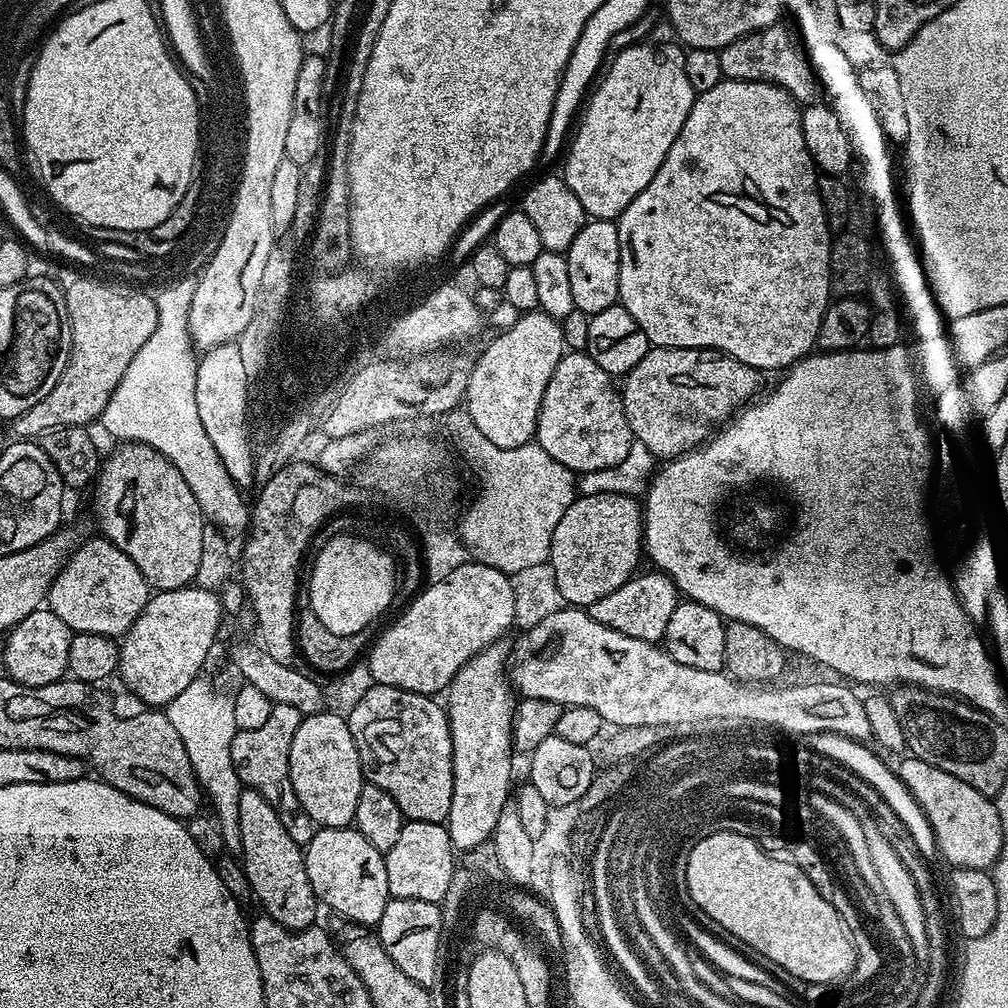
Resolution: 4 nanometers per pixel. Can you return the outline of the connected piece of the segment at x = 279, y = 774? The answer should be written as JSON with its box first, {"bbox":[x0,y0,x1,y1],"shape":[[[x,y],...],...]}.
{"bbox":[230,704,317,846],"shape":[[[273,704],[270,710],[270,718],[262,726],[254,730],[239,730],[230,744],[230,758],[234,764],[234,770],[244,788],[253,788],[266,798],[266,802],[278,805],[276,814],[282,826],[286,828],[286,834],[294,838],[294,842],[306,846],[314,838],[317,825],[302,810],[298,798],[294,794],[294,786],[290,782],[290,742],[294,742],[294,734],[298,734],[298,726],[302,717],[294,706],[282,706]]]}

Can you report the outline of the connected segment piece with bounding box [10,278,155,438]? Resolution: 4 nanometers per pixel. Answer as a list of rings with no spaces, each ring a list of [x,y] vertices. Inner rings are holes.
[[[75,278],[64,288],[64,301],[72,339],[68,361],[58,382],[54,382],[54,390],[50,390],[50,394],[46,394],[42,402],[30,406],[30,410],[18,414],[10,421],[13,437],[39,438],[43,432],[61,426],[88,426],[91,425],[91,420],[92,423],[99,421],[102,410],[106,410],[106,402],[110,402],[110,394],[114,394],[118,382],[122,382],[122,374],[126,374],[126,366],[130,366],[130,358],[134,358],[134,354],[142,350],[142,342],[146,342],[150,334],[154,334],[152,304],[144,296],[137,296],[134,290],[126,293],[108,291],[91,281],[85,283],[81,278]]]

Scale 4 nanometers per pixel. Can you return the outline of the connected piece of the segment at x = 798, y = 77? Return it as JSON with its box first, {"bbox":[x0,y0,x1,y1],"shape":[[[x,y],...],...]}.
{"bbox":[719,22,814,100],"shape":[[[784,22],[771,24],[761,32],[751,32],[749,36],[743,36],[741,40],[719,49],[719,75],[730,80],[759,80],[762,84],[774,84],[791,99],[792,96],[796,100],[802,99],[808,87],[813,87],[814,81],[805,45],[800,45],[801,37],[796,28],[787,28],[786,25]]]}

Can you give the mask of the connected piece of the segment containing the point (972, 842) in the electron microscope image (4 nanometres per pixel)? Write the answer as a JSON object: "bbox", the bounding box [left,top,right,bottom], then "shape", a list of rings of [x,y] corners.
{"bbox":[898,754,1001,869],"shape":[[[911,754],[904,758],[898,767],[900,781],[926,814],[937,850],[949,860],[952,868],[991,869],[1001,846],[1001,826],[995,803],[985,793],[974,790],[974,786],[954,778],[954,774],[946,774],[946,770],[938,770]]]}

